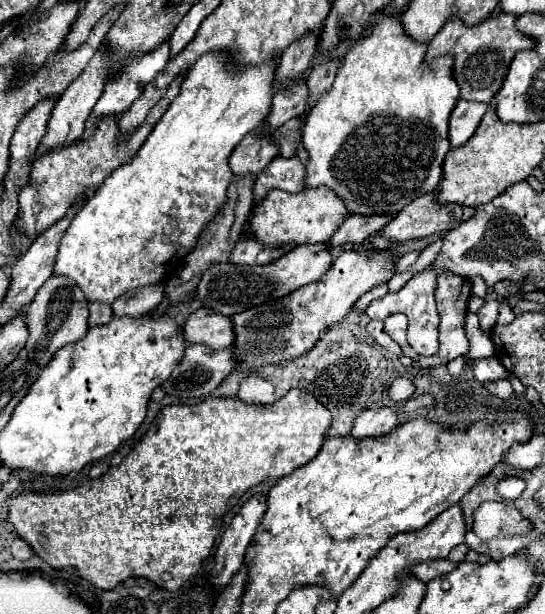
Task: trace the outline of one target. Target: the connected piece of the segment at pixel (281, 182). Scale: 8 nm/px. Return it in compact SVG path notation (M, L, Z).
M276 157L258 177L254 185L254 203L256 207L272 189L282 189L288 193L300 193L306 187L306 169L298 157L286 159Z

